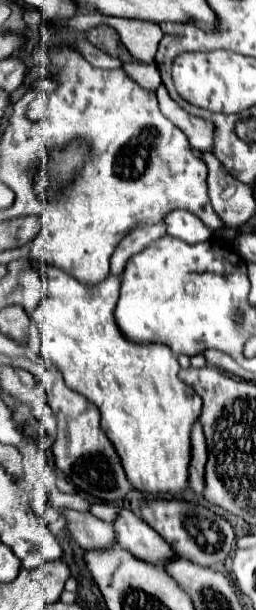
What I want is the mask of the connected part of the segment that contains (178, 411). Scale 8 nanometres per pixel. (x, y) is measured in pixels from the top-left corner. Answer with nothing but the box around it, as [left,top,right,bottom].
[34,262,202,496]

